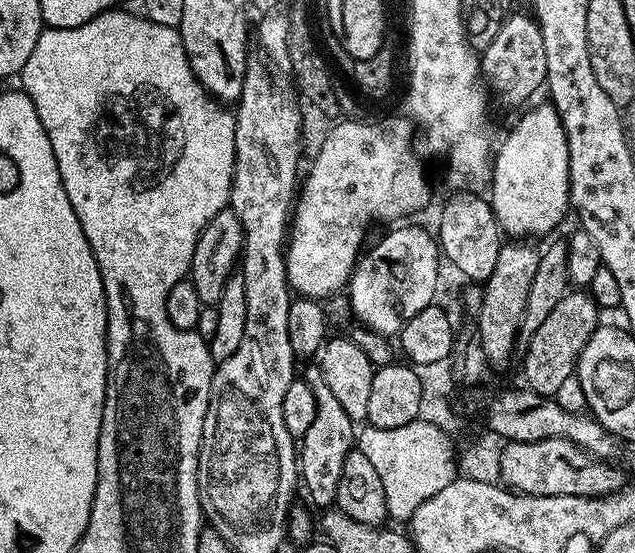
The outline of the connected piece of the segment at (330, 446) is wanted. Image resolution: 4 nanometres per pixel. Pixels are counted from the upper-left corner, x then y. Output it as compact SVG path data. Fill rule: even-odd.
M319 376L313 378L310 385L316 401L314 421L298 442L298 478L302 483L303 493L304 490L308 493L309 500L320 506L319 508L328 508L335 503L338 476L342 474L342 464L346 462L346 456L354 448L358 430L350 416L346 416L342 404L338 404L334 392L330 392L330 384L326 384Z

